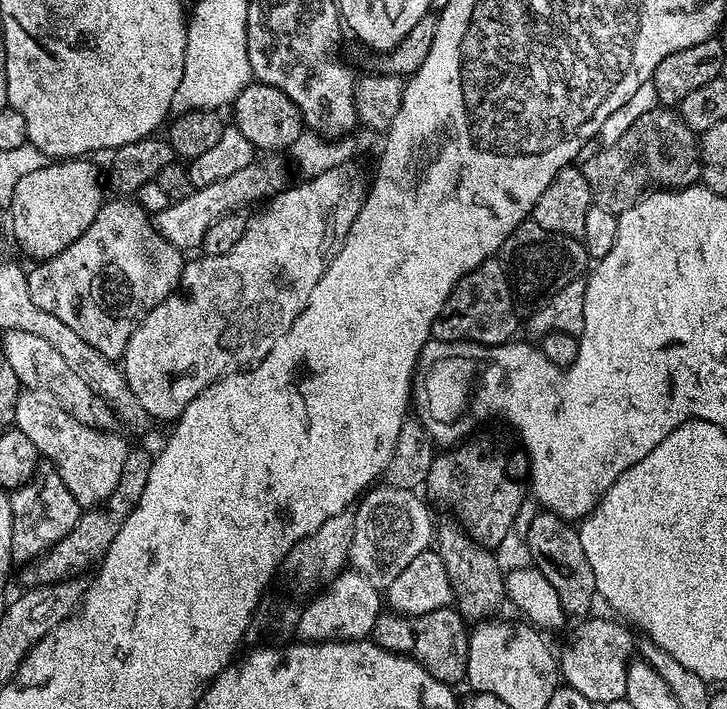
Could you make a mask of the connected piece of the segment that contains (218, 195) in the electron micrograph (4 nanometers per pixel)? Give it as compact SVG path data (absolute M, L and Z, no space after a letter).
M276 154L253 159L252 163L242 166L242 170L237 170L235 174L230 174L227 178L218 178L218 182L210 182L210 186L197 188L186 198L171 201L166 210L155 213L156 231L176 248L199 249L206 238L206 230L210 230L210 226L218 222L220 216L226 215L227 212L235 212L241 206L248 206L244 204L252 204L255 200L267 201L276 193L284 191L289 180L288 172L280 159Z

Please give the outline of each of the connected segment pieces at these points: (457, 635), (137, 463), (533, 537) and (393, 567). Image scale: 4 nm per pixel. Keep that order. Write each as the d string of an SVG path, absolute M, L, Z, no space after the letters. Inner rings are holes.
M452 606L430 610L430 614L417 616L402 616L391 610L384 610L374 622L370 639L373 644L386 650L416 660L435 680L456 686L459 680L463 681L468 675L469 631L464 617Z
M133 447L126 458L126 466L122 470L122 478L103 504L97 504L81 511L78 522L66 538L62 538L50 551L42 556L37 556L35 561L27 565L24 572L25 585L39 586L42 584L59 584L76 578L83 568L91 569L93 565L104 559L104 555L110 550L110 542L114 542L118 530L126 523L126 518L138 506L142 494L146 490L146 482L150 478L153 453L143 452L142 449ZM93 563L93 564L92 564ZM92 564L92 565L91 565Z
M542 510L530 522L526 532L526 544L533 558L533 565L554 587L565 615L585 617L596 602L594 570L587 561L579 531L553 512Z
M373 486L360 497L354 508L352 521L354 522L354 538L350 542L350 554L348 555L351 567L361 572L374 586L386 590L418 554L429 551L434 540L434 519L428 513L428 508L416 497L417 493L410 488L394 488L391 486Z

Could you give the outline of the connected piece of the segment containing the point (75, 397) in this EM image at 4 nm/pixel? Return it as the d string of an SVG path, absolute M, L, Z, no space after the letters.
M7 330L3 336L2 354L6 362L10 362L10 368L25 389L49 392L66 411L74 414L74 418L92 428L108 430L113 427L114 410L111 406L92 391L78 370L70 370L70 365L62 359L62 354L58 354L58 350L54 350L46 338L38 338L38 334L26 334L26 330Z

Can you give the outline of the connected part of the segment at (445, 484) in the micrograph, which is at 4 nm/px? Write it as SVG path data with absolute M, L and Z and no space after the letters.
M468 438L447 450L437 451L434 462L430 462L426 489L438 503L453 512L449 513L472 535L474 542L496 550L511 534L516 515L524 504L526 481L530 476L528 453L511 452L488 440L476 439Z

